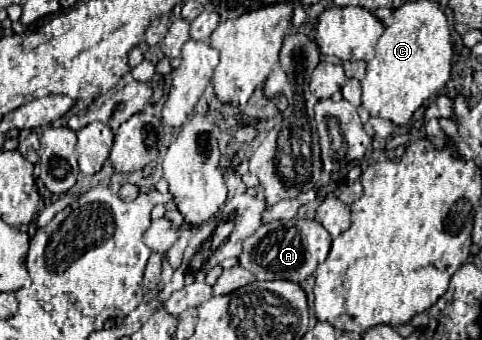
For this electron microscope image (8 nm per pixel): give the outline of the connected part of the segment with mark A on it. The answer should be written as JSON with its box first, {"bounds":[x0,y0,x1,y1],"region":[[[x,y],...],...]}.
{"bounds":[239,219,331,283],"region":[[[287,219],[265,223],[255,235],[245,239],[239,255],[239,265],[255,275],[257,281],[291,279],[295,283],[305,281],[327,259],[331,247],[331,235],[313,219]]]}

